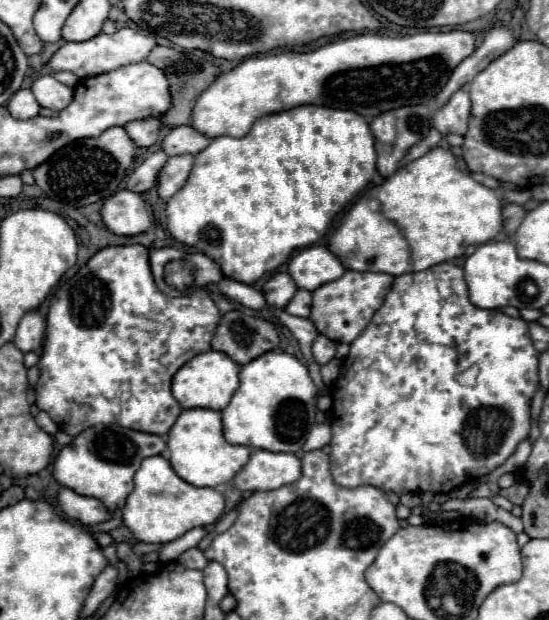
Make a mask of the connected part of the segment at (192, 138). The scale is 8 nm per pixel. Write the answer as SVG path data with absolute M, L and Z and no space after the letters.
M190 124L186 126L178 126L172 128L164 142L162 142L162 150L168 156L180 156L180 154L198 154L200 150L204 150L208 144L212 142L210 136L194 130Z

